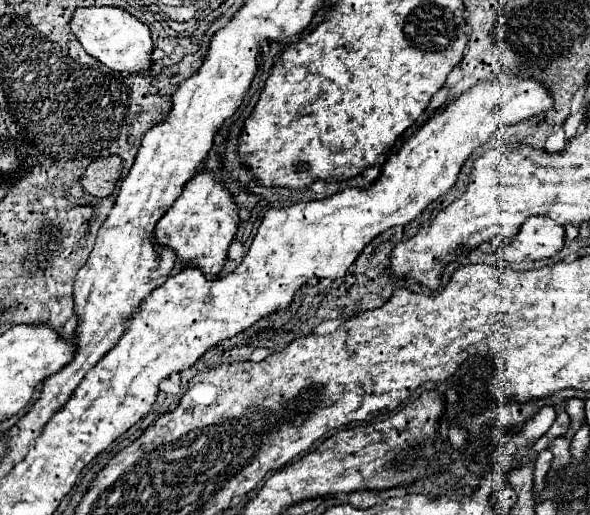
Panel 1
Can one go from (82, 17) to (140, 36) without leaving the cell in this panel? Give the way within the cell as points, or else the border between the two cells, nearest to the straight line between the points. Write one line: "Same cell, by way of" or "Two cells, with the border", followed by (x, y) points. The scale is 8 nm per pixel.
Same cell, by way of (110, 28)

